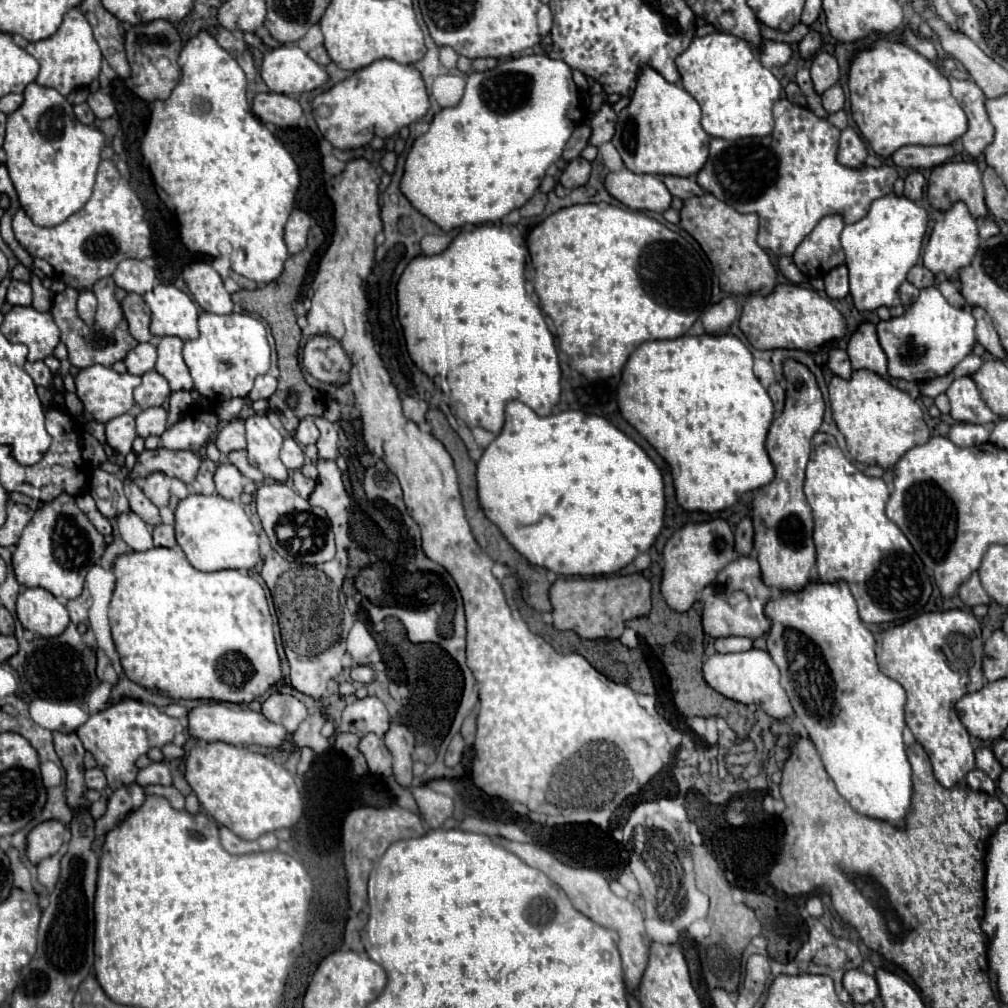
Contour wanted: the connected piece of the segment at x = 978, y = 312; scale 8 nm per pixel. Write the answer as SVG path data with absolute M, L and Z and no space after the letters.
M973 308L973 310L971 310L971 314L973 314L973 316L975 316L975 320L977 320L975 334L977 334L979 344L981 344L985 350L989 350L995 358L1005 360L1005 358L1007 358L1007 352L1005 352L1005 348L1001 346L999 334L995 332L995 328L993 328L991 318L987 316L987 312L985 312L985 310L981 310L981 308Z

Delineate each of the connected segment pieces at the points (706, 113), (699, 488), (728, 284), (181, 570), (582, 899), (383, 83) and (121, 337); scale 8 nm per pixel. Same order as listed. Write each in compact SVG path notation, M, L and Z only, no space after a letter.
M713 32L703 38L695 38L691 46L679 54L675 64L679 68L683 88L701 106L701 126L709 136L739 140L771 134L771 108L781 94L781 84L771 70L755 58L749 42L729 32Z
M703 334L703 336L681 336L675 340L651 340L651 342L643 342L627 360L625 368L623 368L623 380L621 380L621 388L619 388L619 410L621 416L663 456L663 460L671 466L671 476L675 482L675 494L677 494L677 502L689 510L689 512L721 512L725 508L731 508L733 504L737 504L741 500L741 496L745 492L757 490L759 486L765 486L773 480L775 476L775 468L769 460L769 454L765 450L765 438L773 420L773 402L767 396L767 390L761 386L761 382L755 378L753 374L753 356L749 352L749 348L735 336L731 334L719 334L719 336L711 336L711 334Z
M705 192L703 196L691 196L683 200L679 216L681 216L679 226L687 230L699 242L699 246L703 246L703 252L713 264L713 272L719 278L723 292L755 294L763 290L763 296L767 296L775 288L777 278L775 268L767 252L757 244L757 230L759 230L757 214L739 214L723 200Z
M179 546L121 554L113 572L117 584L109 606L109 622L129 680L147 690L159 690L173 700L203 698L235 704L253 702L281 680L273 620L265 592L253 576L241 570L201 572L187 562Z
M495 838L495 842L499 842L503 848L511 850L513 854L517 854L519 858L523 858L523 862L527 862L529 866L535 866L537 870L543 870L557 886L561 886L565 890L565 894L569 896L569 900L573 902L573 906L585 914L587 918L591 918L593 922L617 930L619 934L619 954L623 960L623 980L625 980L625 988L631 992L637 992L637 986L641 982L641 976L647 968L647 960L649 960L649 948L651 948L651 940L647 938L645 932L645 924L643 924L643 912L641 908L637 908L635 904L631 904L629 900L617 898L611 890L609 890L609 882L591 868L573 868L567 866L563 862L559 862L555 856L551 856L547 850L531 846L531 844L519 844L519 842L511 842L505 838Z
M377 60L319 94L313 100L313 110L321 106L329 108L329 116L321 124L325 138L337 148L359 148L369 144L377 134L387 138L403 126L421 120L429 110L429 96L421 74L413 66Z
M101 278L99 282L95 282L93 286L93 294L97 296L99 304L97 304L97 314L95 314L95 324L87 326L79 314L77 314L77 298L79 292L75 288L65 288L63 292L53 296L53 308L51 314L55 318L55 324L61 330L61 342L65 342L67 350L69 350L69 362L77 368L87 368L93 364L103 364L103 366L111 366L117 360L123 360L125 354L137 346L137 340L129 334L127 322L123 318L121 306L115 300L115 282L113 278Z

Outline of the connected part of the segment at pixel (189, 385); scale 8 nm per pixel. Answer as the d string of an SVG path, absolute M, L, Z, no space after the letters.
M165 336L157 344L159 358L157 358L155 370L163 378L167 378L169 388L173 392L193 390L193 380L191 380L191 374L189 374L185 362L183 362L181 350L183 350L183 340L177 338L177 336Z

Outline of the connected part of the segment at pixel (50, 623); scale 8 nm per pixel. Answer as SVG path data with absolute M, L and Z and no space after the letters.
M27 588L19 596L17 618L37 638L57 638L69 624L67 608L43 588Z

